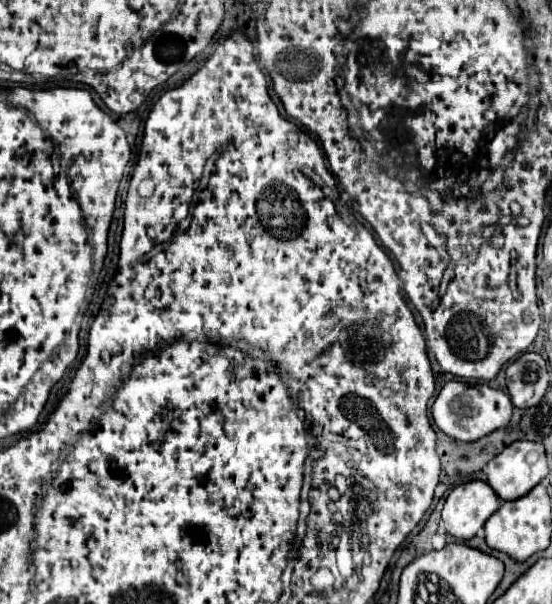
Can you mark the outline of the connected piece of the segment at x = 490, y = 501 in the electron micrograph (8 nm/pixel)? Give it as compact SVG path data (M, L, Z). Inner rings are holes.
M472 480L456 486L442 508L442 522L450 536L470 540L484 522L500 508L502 500L484 480Z

